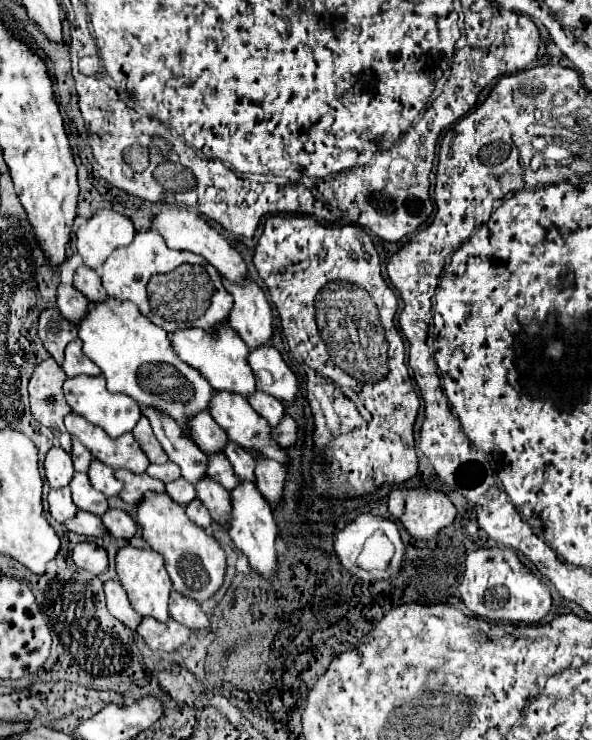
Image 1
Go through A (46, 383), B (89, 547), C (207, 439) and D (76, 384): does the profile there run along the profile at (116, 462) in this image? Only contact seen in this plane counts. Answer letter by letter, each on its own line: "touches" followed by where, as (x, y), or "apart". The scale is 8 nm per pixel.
A: touches (64, 424)
B: apart
C: apart
D: touches (99, 426)

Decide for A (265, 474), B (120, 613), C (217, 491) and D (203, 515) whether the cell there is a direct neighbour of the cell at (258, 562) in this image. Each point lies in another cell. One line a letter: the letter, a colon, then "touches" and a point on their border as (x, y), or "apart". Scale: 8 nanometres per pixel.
A: touches (263, 496)
B: apart
C: touches (230, 511)
D: apart

